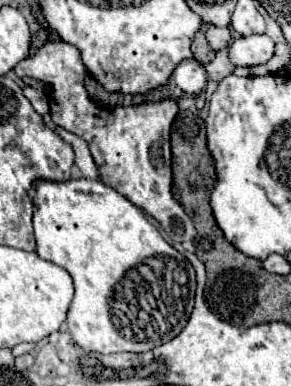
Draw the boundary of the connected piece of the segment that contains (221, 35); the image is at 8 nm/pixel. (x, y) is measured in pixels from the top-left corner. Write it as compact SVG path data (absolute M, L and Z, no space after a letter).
M203 25L203 31L205 31L207 41L213 47L213 51L225 49L227 43L229 43L229 39L231 39L227 27L209 27L209 25Z

